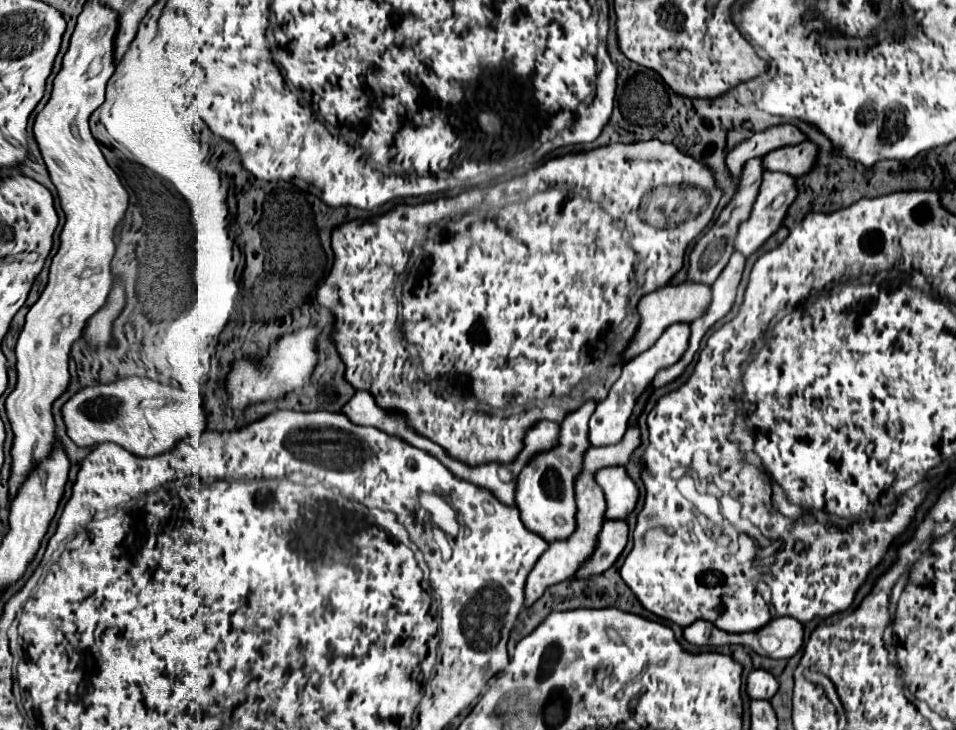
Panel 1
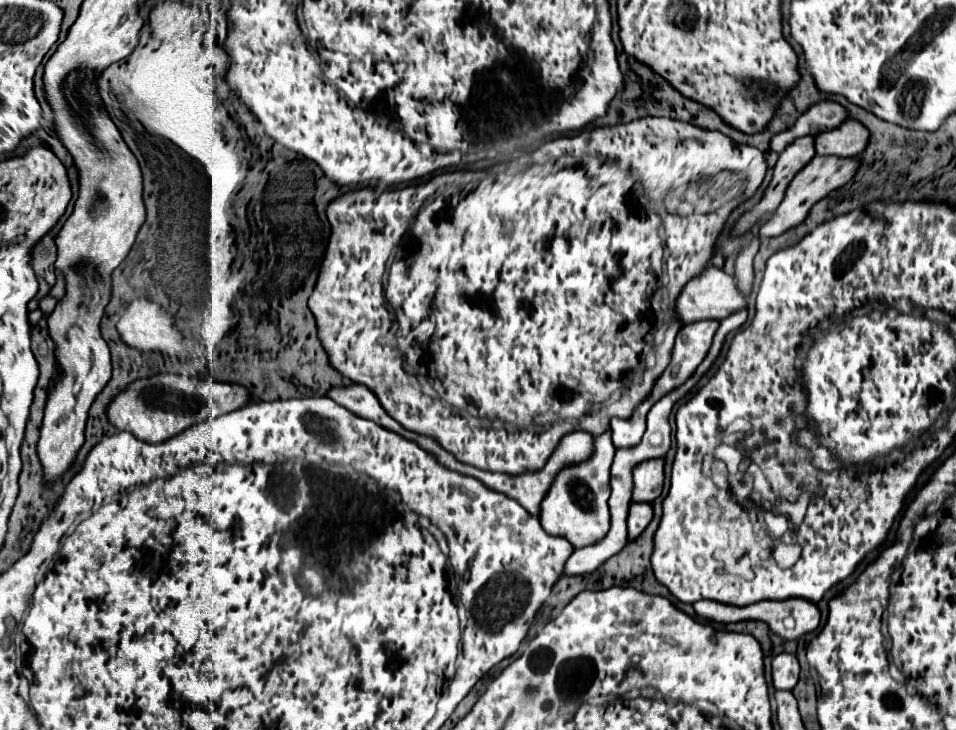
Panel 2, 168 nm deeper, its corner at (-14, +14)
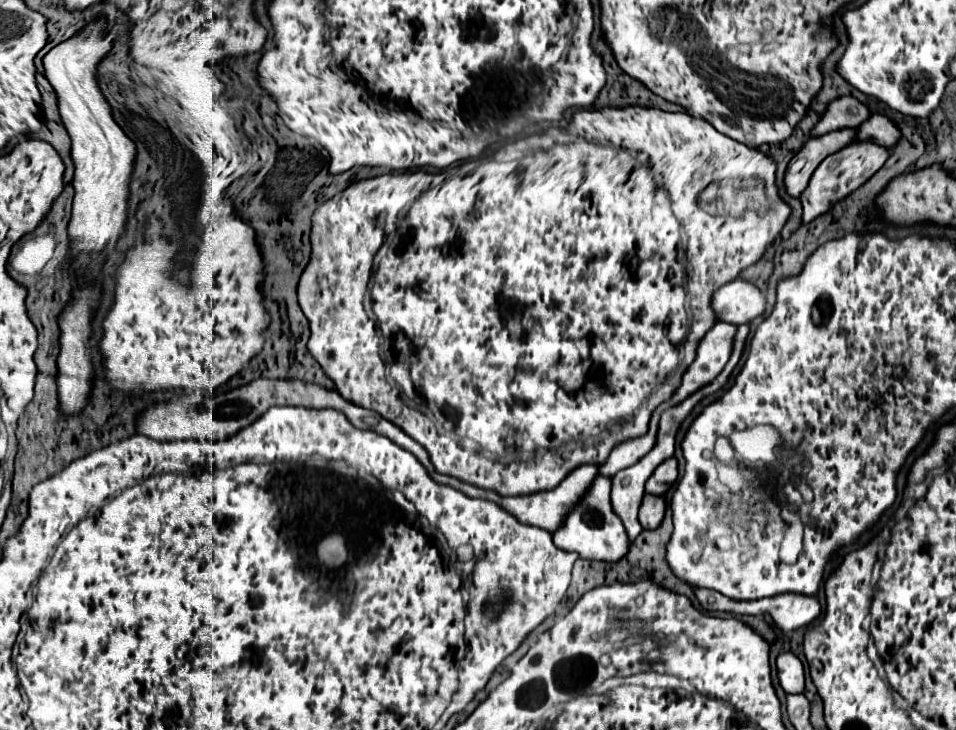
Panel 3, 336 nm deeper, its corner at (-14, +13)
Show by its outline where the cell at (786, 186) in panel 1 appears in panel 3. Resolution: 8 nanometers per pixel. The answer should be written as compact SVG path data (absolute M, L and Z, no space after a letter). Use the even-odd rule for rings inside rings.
M853 142L849 146L845 146L843 150L827 156L819 168L815 170L815 174L811 176L811 182L807 186L807 190L801 194L801 202L803 202L803 224L809 224L811 220L815 220L817 216L829 212L835 204L835 200L843 200L845 196L849 196L853 190L857 190L861 184L865 184L891 156L891 150L885 146L879 146L875 142Z

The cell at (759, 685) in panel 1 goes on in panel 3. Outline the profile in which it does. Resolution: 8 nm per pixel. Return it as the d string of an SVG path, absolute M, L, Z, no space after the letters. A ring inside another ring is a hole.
M793 652L779 654L777 672L779 672L779 682L787 694L801 694L805 690L803 664Z

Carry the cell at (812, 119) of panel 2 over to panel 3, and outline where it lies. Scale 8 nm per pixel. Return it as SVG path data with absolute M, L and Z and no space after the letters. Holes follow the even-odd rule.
M845 96L845 98L837 98L825 112L825 116L817 122L817 126L813 128L813 136L821 136L839 128L857 128L861 122L865 122L869 118L869 108L865 104L861 104L857 98L853 96Z

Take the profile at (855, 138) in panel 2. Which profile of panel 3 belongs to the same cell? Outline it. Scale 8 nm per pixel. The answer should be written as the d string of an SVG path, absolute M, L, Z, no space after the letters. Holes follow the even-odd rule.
M881 112L865 120L857 132L857 140L871 140L887 148L893 148L899 142L899 136L901 136L901 130Z

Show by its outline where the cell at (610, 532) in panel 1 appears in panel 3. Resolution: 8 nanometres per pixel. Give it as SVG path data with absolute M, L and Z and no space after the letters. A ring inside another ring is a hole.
M645 494L643 504L639 508L639 522L645 530L655 530L665 516L665 498Z

